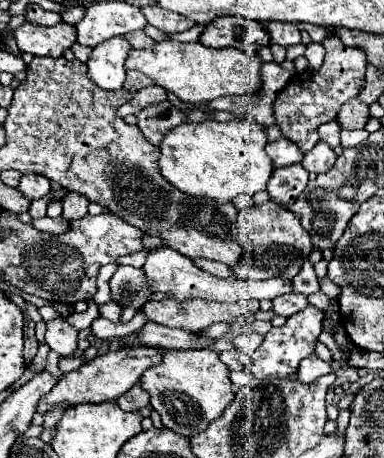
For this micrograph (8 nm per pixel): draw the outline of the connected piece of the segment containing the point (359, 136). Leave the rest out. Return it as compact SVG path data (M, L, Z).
M342 129L342 147L356 147L356 145L362 145L366 139L368 139L366 129L362 129L362 131L346 131L346 129Z

